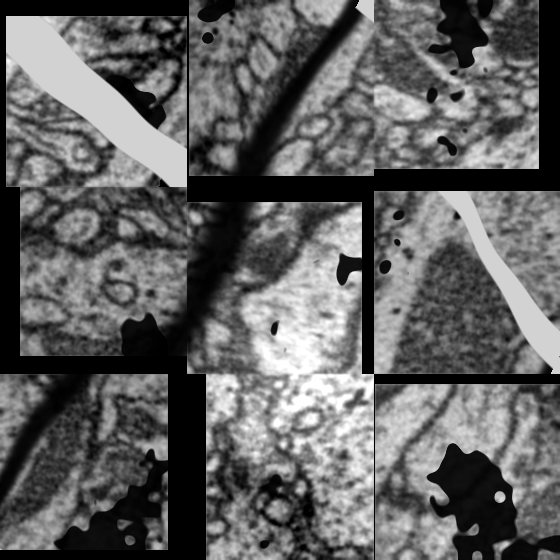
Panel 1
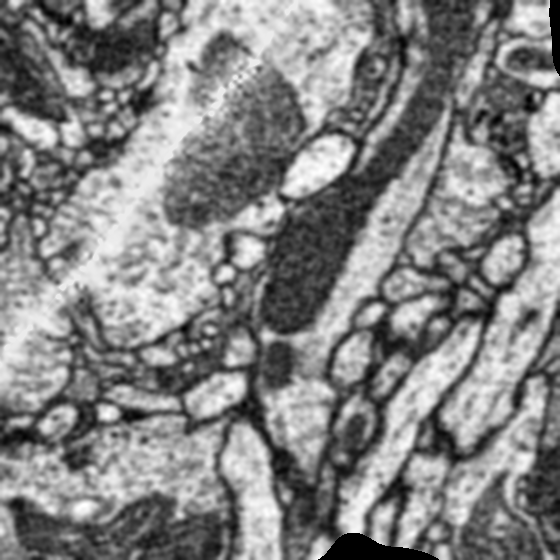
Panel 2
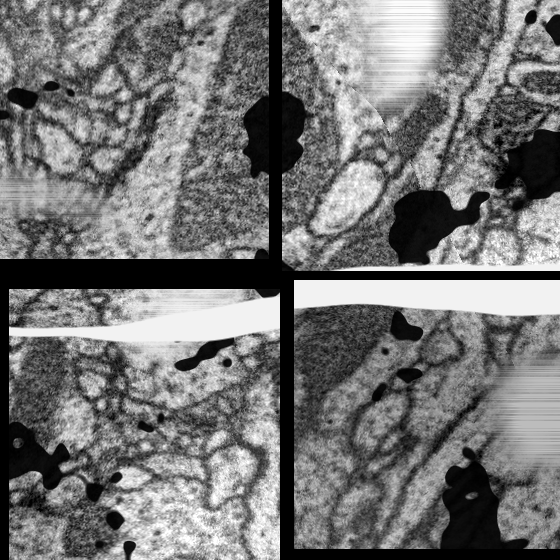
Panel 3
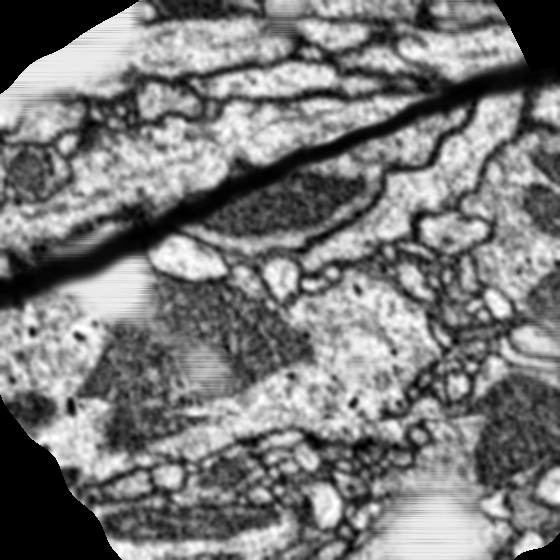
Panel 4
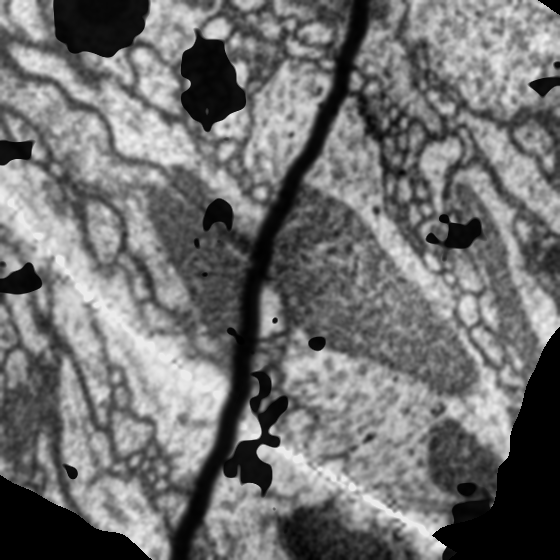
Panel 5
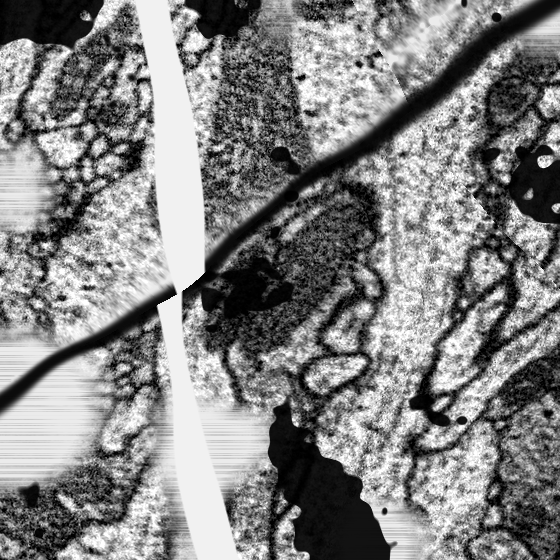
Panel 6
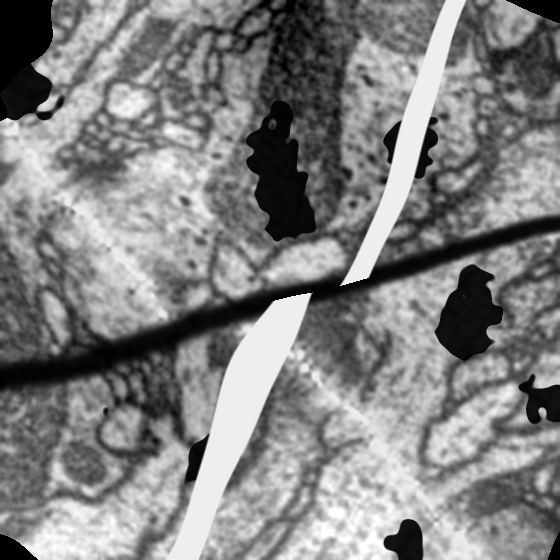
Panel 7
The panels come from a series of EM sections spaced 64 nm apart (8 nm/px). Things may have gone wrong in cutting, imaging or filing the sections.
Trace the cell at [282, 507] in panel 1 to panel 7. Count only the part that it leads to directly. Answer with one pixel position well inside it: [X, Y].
[57, 317]

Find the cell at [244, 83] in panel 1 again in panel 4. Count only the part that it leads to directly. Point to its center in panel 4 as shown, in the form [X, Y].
[315, 283]

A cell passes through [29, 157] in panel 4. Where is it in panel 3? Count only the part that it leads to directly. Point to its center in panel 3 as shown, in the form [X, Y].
[511, 118]

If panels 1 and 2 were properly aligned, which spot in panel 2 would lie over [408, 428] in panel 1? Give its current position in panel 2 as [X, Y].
[427, 405]

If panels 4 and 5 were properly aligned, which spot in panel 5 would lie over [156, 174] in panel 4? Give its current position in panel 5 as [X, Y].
[194, 409]

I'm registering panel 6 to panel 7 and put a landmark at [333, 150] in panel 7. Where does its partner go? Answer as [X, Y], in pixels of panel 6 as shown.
[295, 124]

